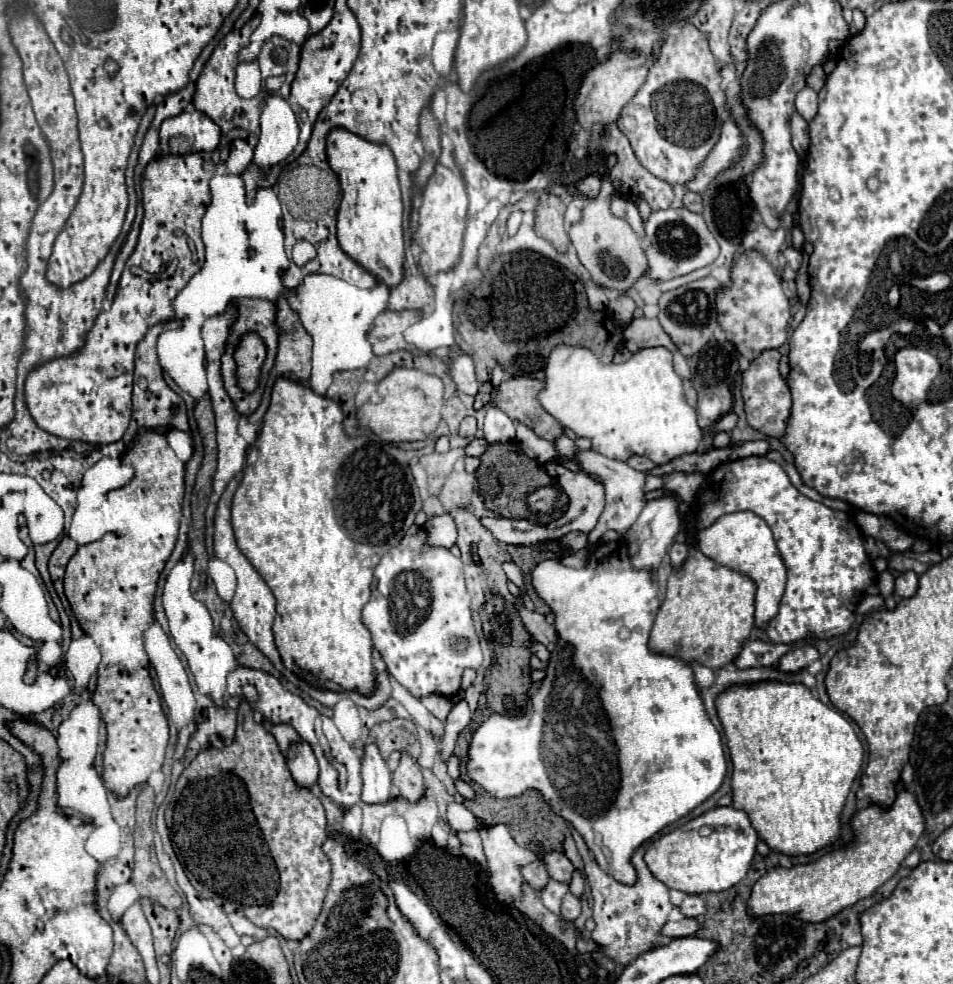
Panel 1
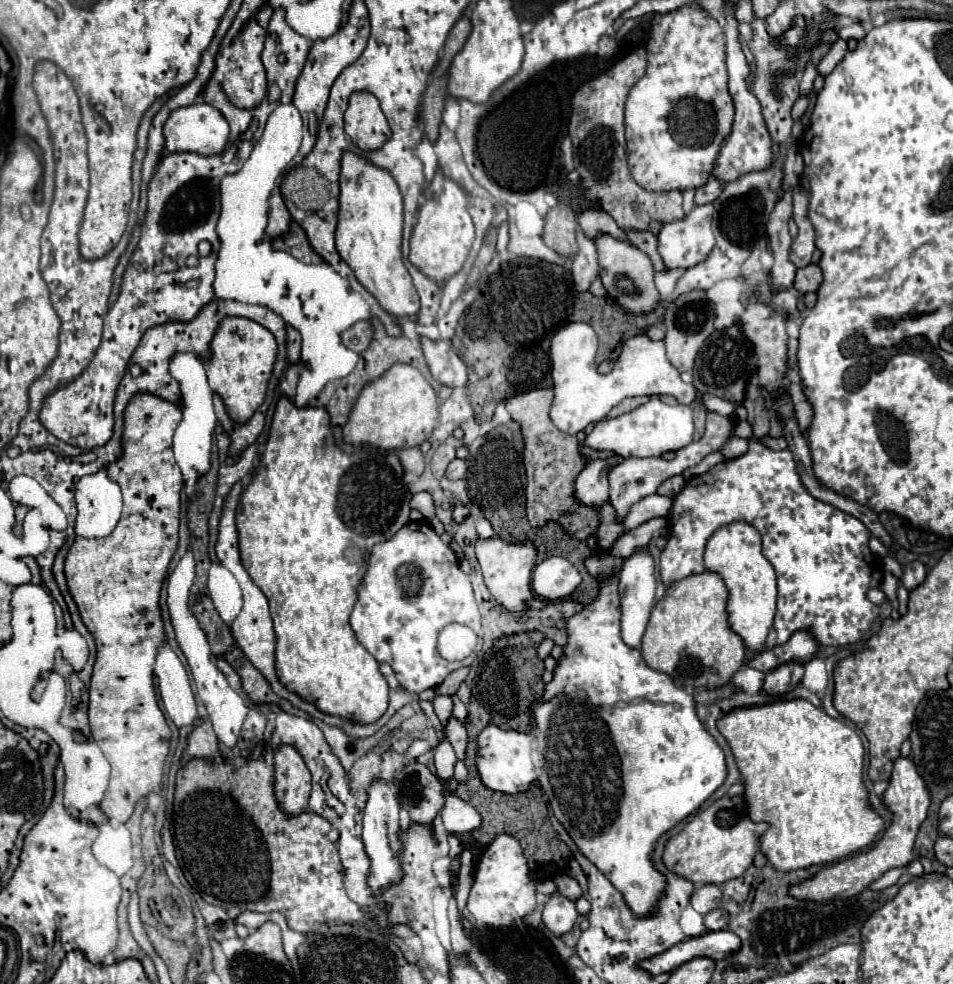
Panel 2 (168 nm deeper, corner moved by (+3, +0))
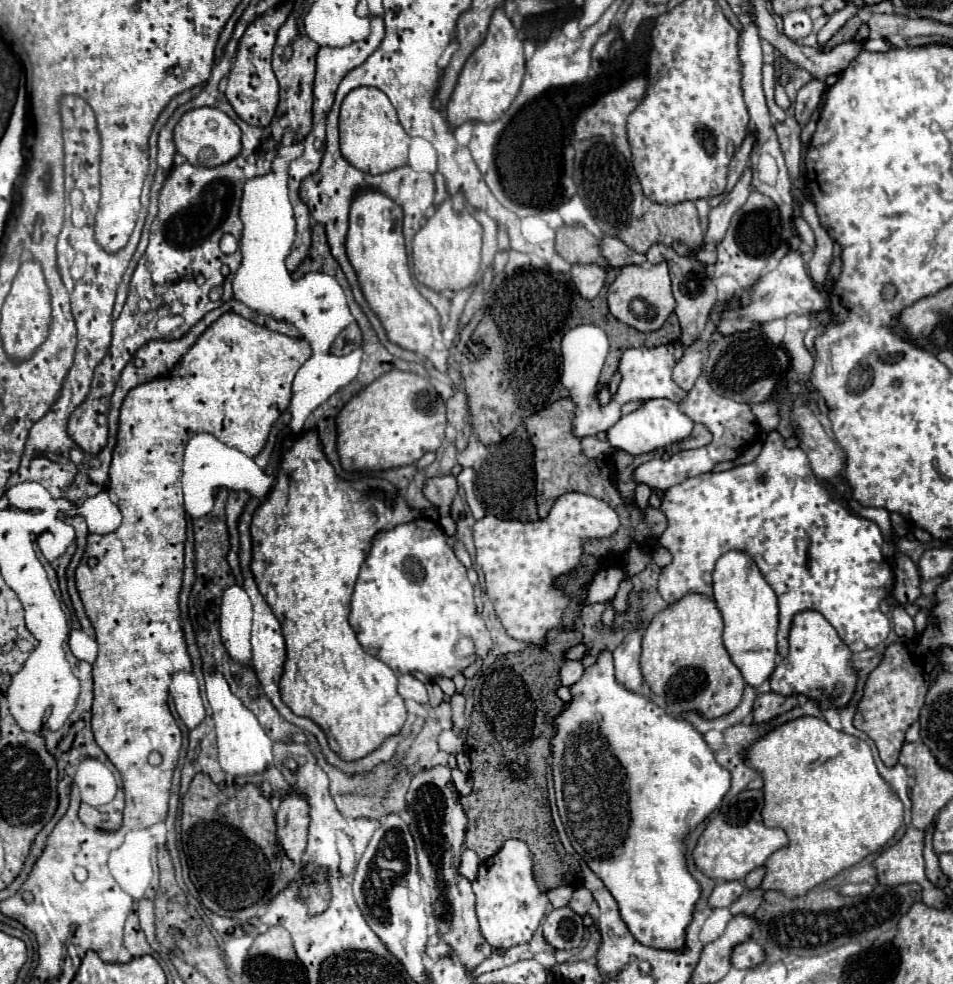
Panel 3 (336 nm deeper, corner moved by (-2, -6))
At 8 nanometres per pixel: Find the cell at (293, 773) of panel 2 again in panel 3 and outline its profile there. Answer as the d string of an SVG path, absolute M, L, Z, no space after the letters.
M289 795L281 799L281 807L277 811L277 841L297 867L301 865L301 857L307 847L307 827L309 827L307 799L301 795Z

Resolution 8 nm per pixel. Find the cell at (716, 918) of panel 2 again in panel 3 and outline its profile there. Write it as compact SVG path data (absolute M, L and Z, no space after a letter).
M799 717L759 739L749 747L747 763L755 767L765 781L765 807L763 821L767 827L781 827L789 837L789 847L775 851L765 861L765 879L759 889L751 891L743 899L731 905L731 913L753 913L761 905L761 895L769 889L781 891L785 897L795 899L825 883L837 873L861 863L867 855L879 851L893 839L903 825L903 803L891 789L891 785L879 775L873 761L872 749L865 740L835 731L827 721L817 717Z

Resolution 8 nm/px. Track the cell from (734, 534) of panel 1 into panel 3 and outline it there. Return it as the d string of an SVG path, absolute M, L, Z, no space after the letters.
M729 551L717 561L713 571L713 589L713 599L725 621L725 649L741 671L745 683L759 687L769 681L769 675L777 665L777 597L755 567L753 559L741 551Z

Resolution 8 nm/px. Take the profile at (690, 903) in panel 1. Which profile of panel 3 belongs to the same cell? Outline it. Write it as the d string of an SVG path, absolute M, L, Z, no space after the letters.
M719 881L709 897L711 907L729 907L745 891L741 881Z

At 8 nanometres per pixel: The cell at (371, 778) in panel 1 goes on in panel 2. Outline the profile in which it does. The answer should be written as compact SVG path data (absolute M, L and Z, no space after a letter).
M372 781L372 785L368 787L368 799L366 799L366 807L364 807L364 833L362 833L362 841L366 847L366 853L372 861L372 873L368 877L368 885L372 889L380 889L380 887L388 887L394 885L402 871L400 871L400 863L396 859L396 853L400 849L398 843L398 811L400 811L400 803L396 799L396 795L390 791L386 781Z

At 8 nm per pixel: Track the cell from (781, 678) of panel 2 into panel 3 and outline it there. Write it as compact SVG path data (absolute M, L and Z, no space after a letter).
M763 693L755 699L753 705L753 723L769 723L771 719L783 715L785 711L791 711L797 705L797 697L783 697L777 693Z

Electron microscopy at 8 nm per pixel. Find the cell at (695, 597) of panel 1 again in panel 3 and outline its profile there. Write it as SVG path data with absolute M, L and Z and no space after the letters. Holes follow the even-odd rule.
M689 593L653 617L643 633L641 673L669 715L695 711L705 719L731 713L743 695L745 681L723 647L723 619L713 599ZM679 691L679 693L673 693ZM683 697L683 699L673 699Z

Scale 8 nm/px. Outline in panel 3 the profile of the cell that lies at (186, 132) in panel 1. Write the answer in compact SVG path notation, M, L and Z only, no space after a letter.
M199 107L187 111L175 127L175 147L187 157L191 165L197 167L217 167L235 159L241 153L241 129L217 107Z

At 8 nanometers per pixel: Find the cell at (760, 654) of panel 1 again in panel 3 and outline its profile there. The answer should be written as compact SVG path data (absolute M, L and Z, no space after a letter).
M801 611L793 617L791 623L791 649L789 655L777 665L777 669L773 671L769 683L771 689L779 695L805 695L807 699L815 701L819 705L819 709L845 709L849 705L849 701L855 695L855 685L859 679L859 671L855 667L851 667L851 649L839 639L837 631L831 627L831 623L817 611Z

